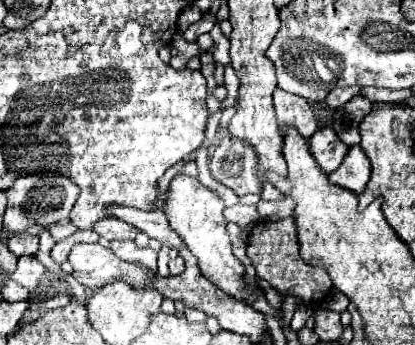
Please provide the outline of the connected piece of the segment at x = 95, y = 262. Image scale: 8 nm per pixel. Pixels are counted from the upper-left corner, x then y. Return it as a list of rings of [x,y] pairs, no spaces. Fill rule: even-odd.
[[[77,244],[69,254],[69,262],[73,266],[73,278],[91,290],[115,278],[125,278],[135,288],[153,288],[153,274],[147,274],[143,266],[117,258],[113,250],[101,244]]]

